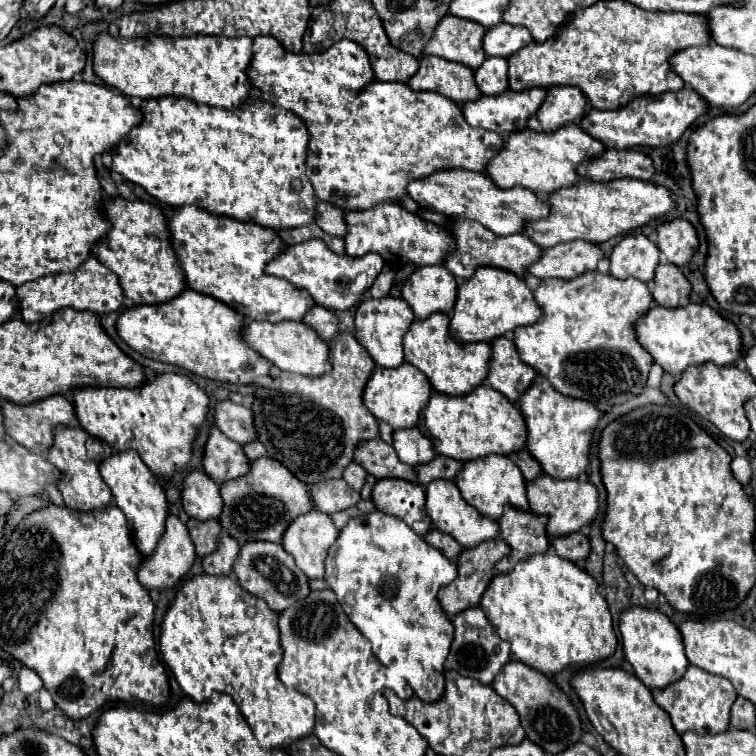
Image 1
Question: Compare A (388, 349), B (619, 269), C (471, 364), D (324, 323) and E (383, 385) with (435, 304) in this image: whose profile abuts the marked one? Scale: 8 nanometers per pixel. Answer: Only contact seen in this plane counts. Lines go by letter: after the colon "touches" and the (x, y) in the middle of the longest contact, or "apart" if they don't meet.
A: touches (409, 306)
B: apart
C: touches (432, 313)
D: apart
E: apart

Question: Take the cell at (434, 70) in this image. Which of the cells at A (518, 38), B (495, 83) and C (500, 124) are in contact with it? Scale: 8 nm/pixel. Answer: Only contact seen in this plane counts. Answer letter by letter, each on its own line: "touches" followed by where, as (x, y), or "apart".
A: apart
B: touches (475, 83)
C: touches (471, 100)

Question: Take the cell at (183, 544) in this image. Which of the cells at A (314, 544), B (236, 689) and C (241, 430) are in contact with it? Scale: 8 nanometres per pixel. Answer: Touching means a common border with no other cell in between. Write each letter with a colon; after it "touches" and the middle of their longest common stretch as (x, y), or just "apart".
A: apart
B: touches (181, 580)
C: apart

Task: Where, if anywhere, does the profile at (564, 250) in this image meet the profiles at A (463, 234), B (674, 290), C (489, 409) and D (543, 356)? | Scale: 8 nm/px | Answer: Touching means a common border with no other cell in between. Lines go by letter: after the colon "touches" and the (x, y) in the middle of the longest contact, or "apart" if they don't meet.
A: touches (534, 261)
B: apart
C: apart
D: touches (571, 278)

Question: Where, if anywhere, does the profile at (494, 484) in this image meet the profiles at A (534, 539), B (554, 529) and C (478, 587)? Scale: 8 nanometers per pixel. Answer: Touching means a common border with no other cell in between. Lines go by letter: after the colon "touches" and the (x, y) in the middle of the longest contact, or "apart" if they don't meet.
A: touches (511, 505)
B: touches (526, 496)
C: apart

